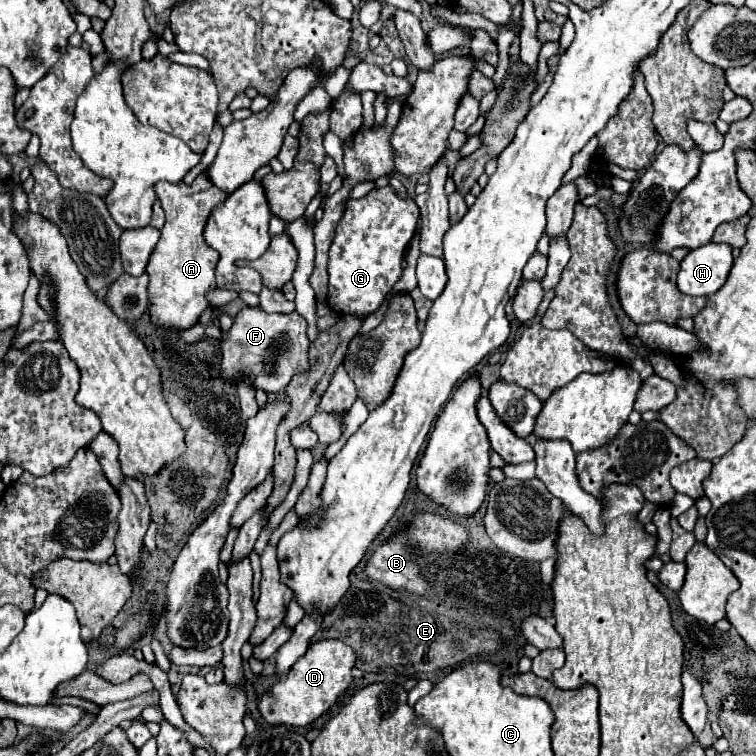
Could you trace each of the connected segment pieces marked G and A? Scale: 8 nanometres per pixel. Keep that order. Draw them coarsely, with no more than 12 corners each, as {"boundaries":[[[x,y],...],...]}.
{"boundaries":[[[392,187],[346,203],[328,303],[366,315],[402,277],[418,205]],[[200,173],[156,183],[152,251],[150,315],[188,329],[216,287],[202,231],[228,195]]]}

